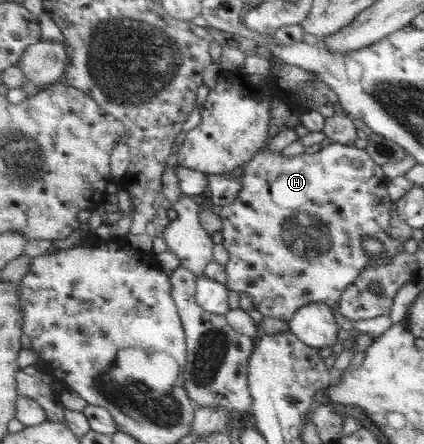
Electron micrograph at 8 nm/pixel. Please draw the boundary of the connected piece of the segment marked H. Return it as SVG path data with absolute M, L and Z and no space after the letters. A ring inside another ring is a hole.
M284 98L276 99L272 108L273 121L266 146L242 168L242 175L237 178L243 188L239 191L239 197L220 211L223 220L222 244L230 252L230 260L226 266L226 285L237 293L245 292L251 296L259 312L286 323L293 320L294 314L297 314L302 306L324 302L334 310L341 328L346 331L353 328L359 334L367 334L376 340L394 325L389 320L389 315L367 320L350 319L339 310L339 300L349 285L358 280L363 270L370 269L371 266L387 266L393 262L393 258L404 252L403 244L390 235L393 200L387 191L386 183L389 179L383 174L382 166L375 162L365 149L347 146L345 143L334 142L316 154L289 156L281 151L274 151L274 139L283 131L295 129L299 112L291 110L287 99ZM367 235L379 237L386 245L386 254L383 257L371 258L366 254L362 240Z

